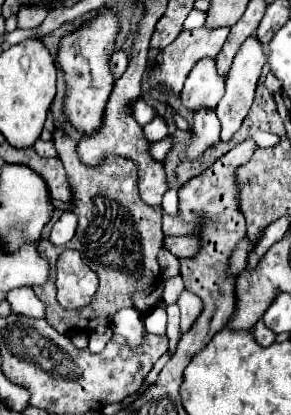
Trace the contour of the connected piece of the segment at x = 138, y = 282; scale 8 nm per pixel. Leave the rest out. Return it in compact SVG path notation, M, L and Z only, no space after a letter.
M55 131L53 141L71 185L73 213L79 217L75 237L67 247L77 249L83 261L87 261L87 265L97 273L99 289L87 307L75 311L63 309L55 299L55 269L51 269L51 279L45 285L37 285L33 291L47 305L47 323L59 333L67 333L73 327L85 331L93 327L95 319L111 319L119 309L133 307L133 293L151 287L159 279L161 269L157 255L165 237L161 229L163 211L159 205L153 207L143 203L139 197L139 177L131 159L107 157L103 165L93 169L79 161L75 153L77 145L71 137Z

